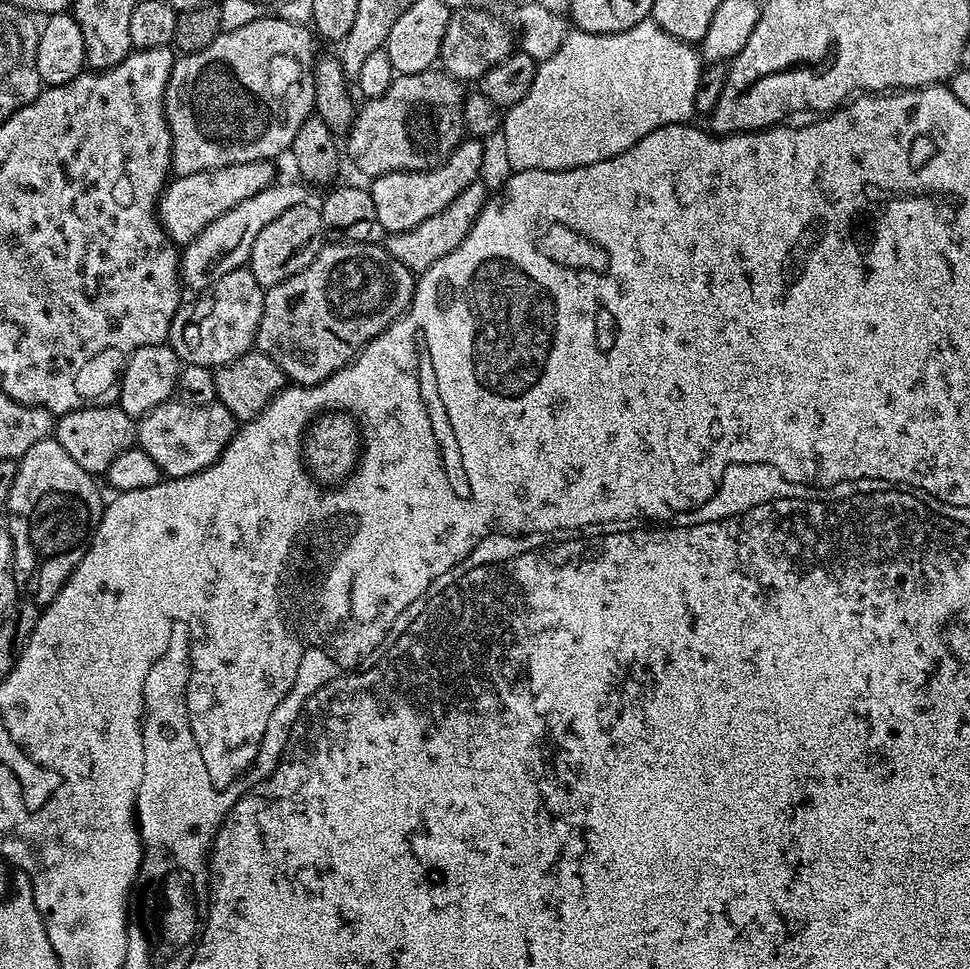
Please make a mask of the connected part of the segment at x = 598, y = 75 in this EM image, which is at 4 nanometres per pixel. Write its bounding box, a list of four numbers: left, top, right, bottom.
[503,18,701,172]

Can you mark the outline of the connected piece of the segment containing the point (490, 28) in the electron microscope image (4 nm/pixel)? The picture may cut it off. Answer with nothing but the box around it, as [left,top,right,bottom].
[439,8,514,82]

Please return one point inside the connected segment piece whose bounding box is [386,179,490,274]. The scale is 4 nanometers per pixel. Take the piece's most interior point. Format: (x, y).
(418, 248)

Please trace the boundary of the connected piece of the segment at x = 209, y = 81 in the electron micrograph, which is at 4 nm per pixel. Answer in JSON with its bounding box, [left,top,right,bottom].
[164,14,318,176]

